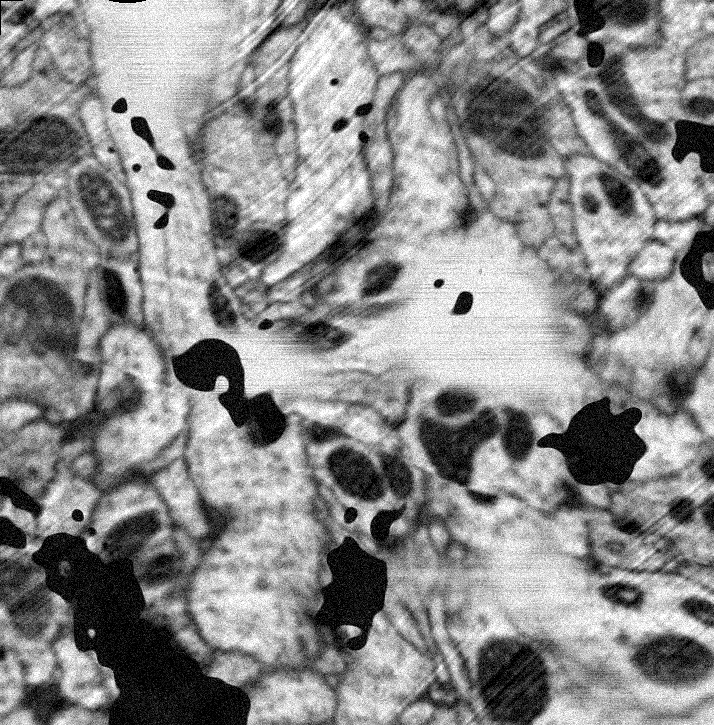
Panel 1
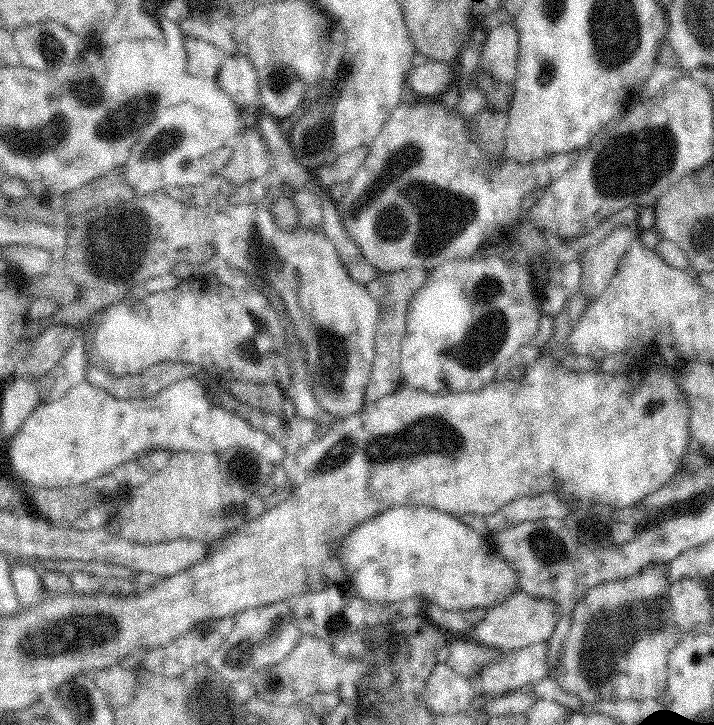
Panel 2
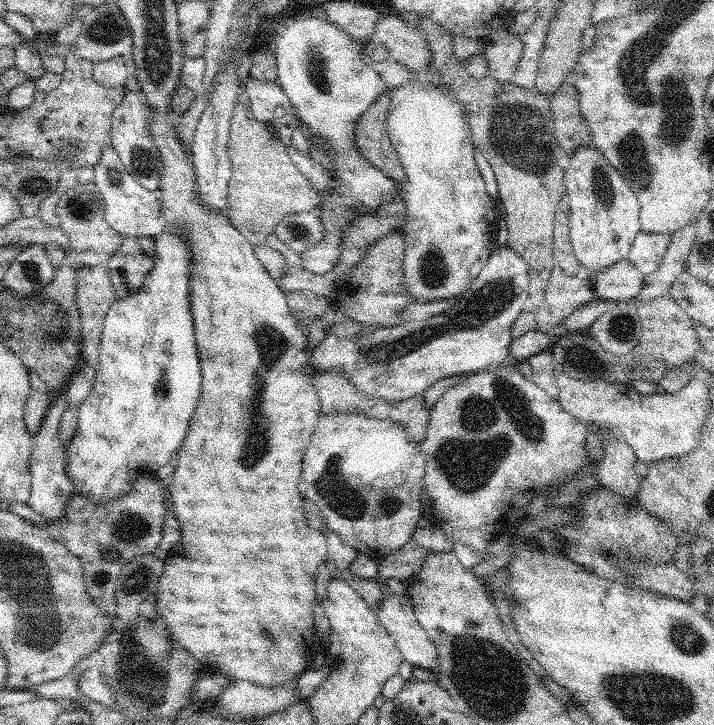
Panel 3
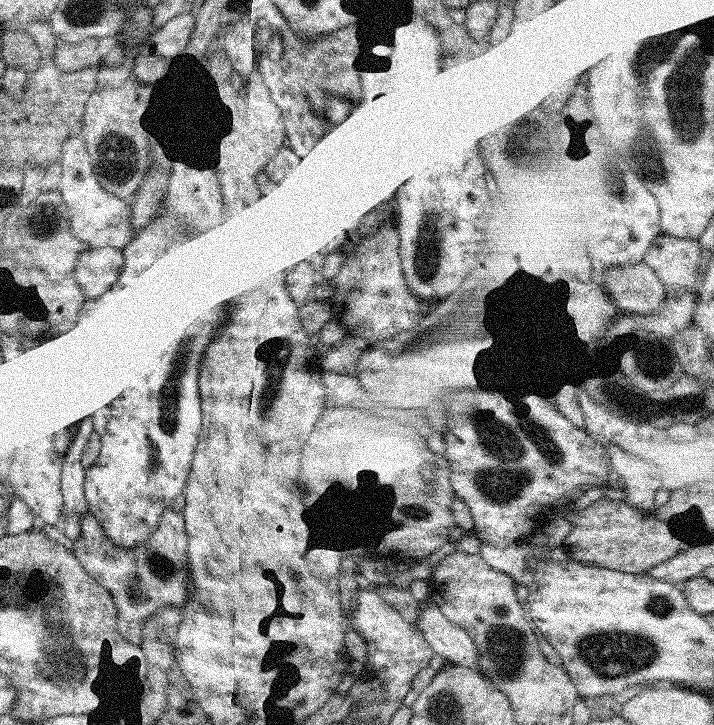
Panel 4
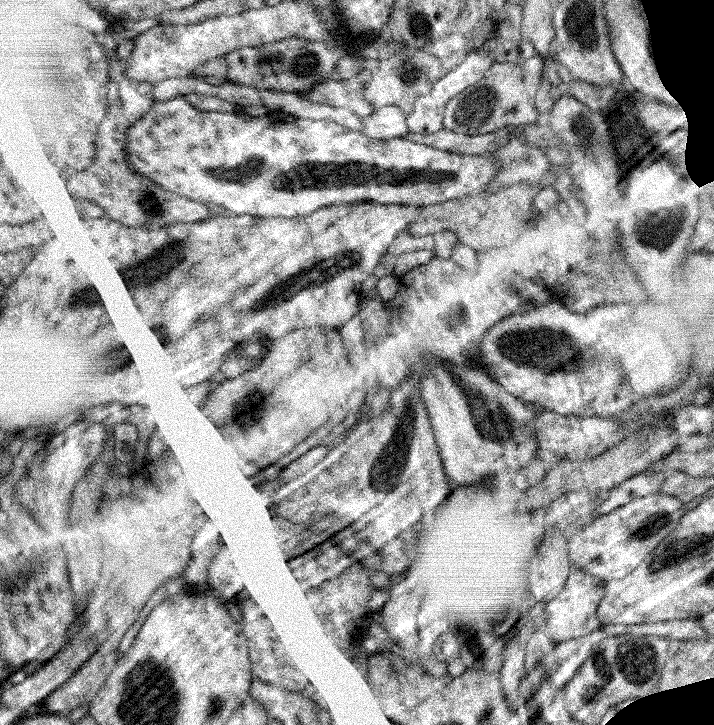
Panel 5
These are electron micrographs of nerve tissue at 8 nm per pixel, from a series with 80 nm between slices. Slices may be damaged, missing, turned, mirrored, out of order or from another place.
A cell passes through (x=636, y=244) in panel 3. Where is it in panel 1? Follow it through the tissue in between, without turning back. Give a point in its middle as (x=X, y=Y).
(x=679, y=234)

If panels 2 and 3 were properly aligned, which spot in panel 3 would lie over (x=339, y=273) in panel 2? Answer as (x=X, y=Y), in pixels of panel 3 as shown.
(x=450, y=366)

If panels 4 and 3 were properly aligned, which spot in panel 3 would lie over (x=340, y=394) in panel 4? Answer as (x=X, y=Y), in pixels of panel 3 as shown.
(x=341, y=397)

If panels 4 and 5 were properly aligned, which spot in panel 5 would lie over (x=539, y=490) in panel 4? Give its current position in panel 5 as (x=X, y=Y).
(x=350, y=519)

